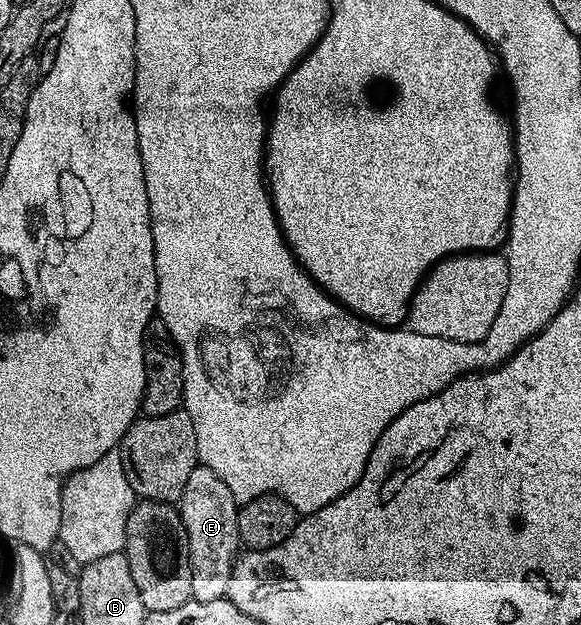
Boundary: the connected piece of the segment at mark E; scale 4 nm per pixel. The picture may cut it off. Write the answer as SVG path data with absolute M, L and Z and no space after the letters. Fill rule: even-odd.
M199 463L192 471L192 475L188 475L188 483L184 483L184 491L180 495L178 502L176 502L176 508L179 515L182 516L184 531L188 535L193 600L207 601L208 599L220 599L226 596L228 579L232 575L232 567L234 566L234 558L240 552L238 539L239 502L234 500L232 491L228 491L224 479L220 479L220 475L216 475L216 471L212 471L206 465Z

